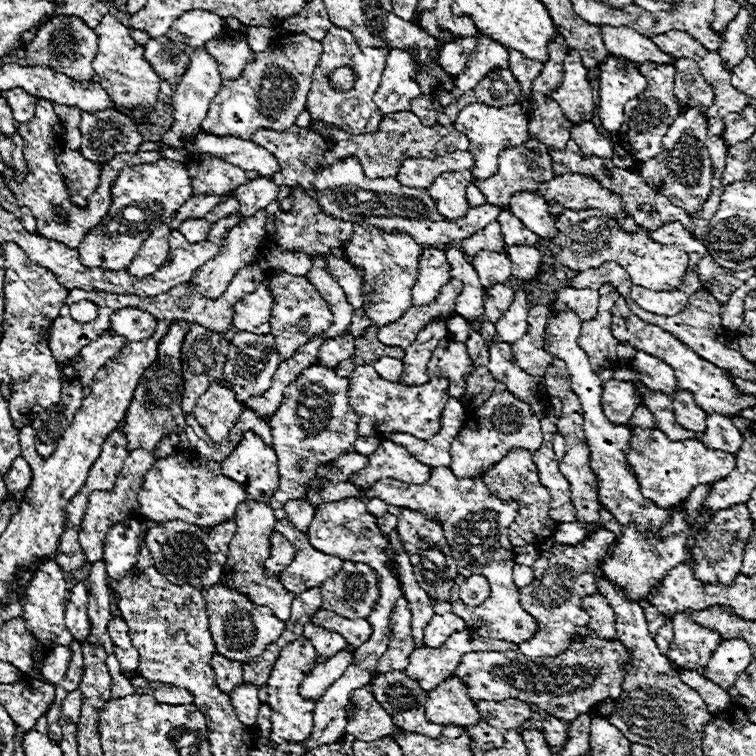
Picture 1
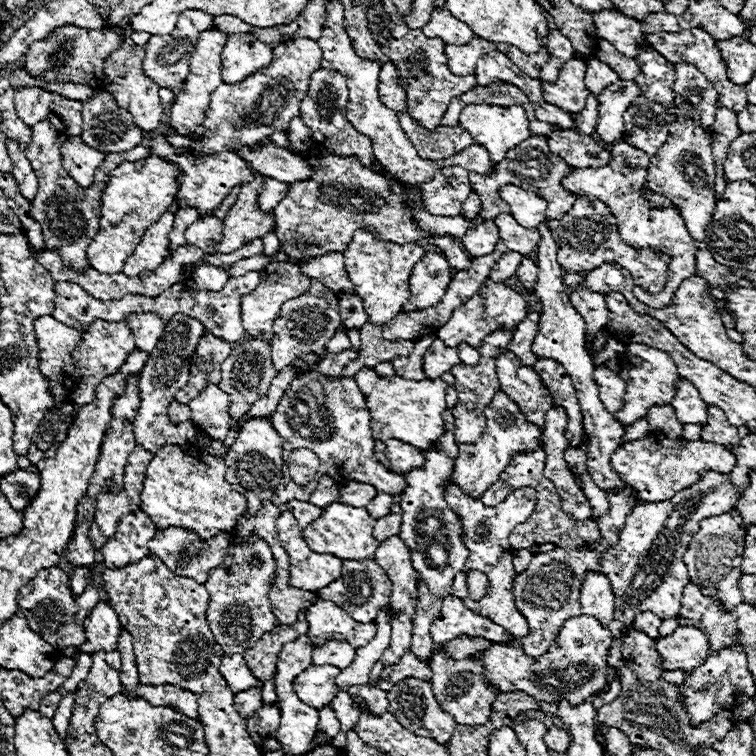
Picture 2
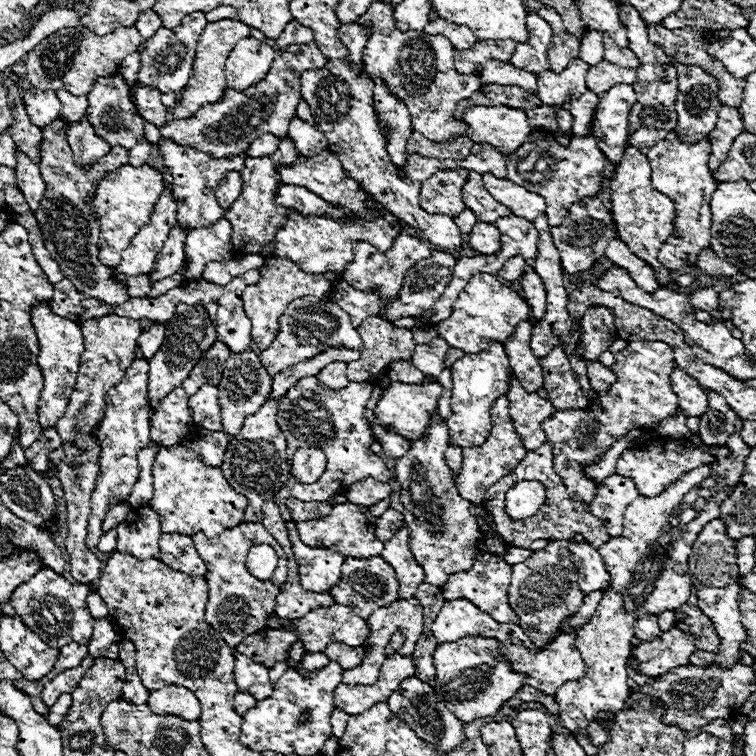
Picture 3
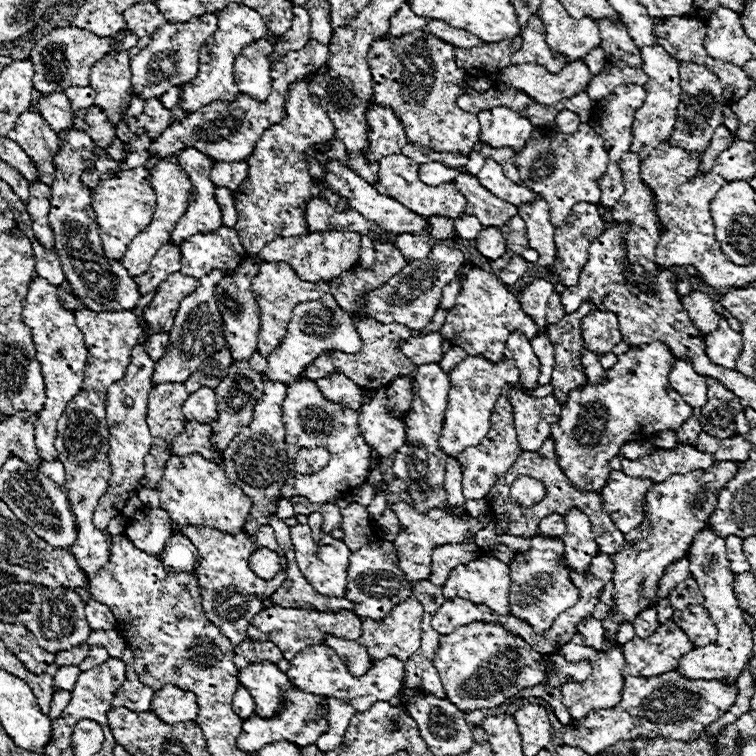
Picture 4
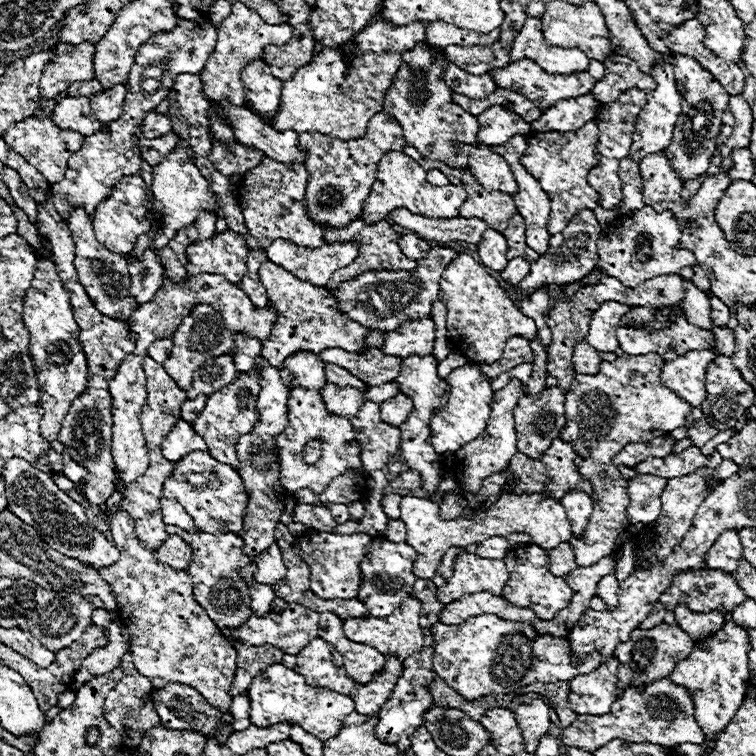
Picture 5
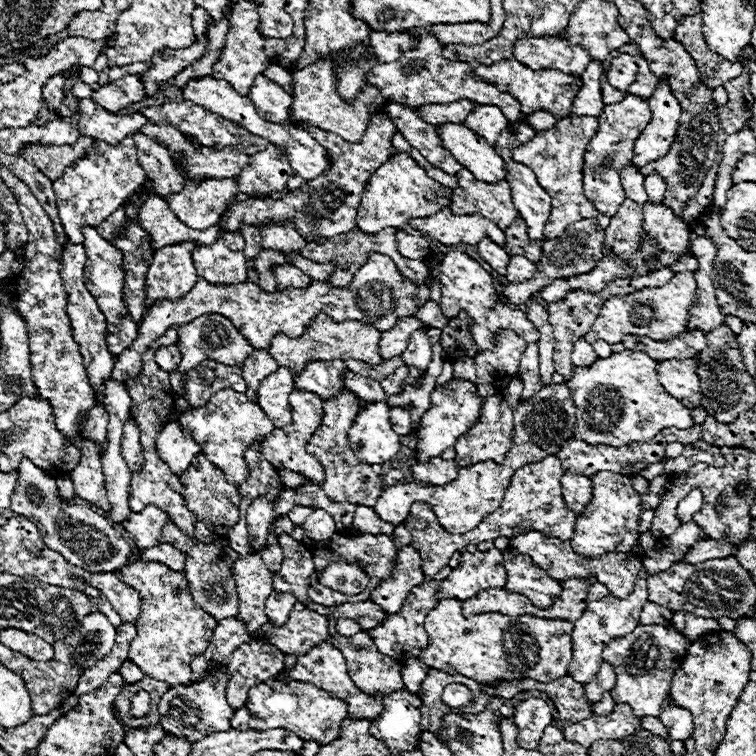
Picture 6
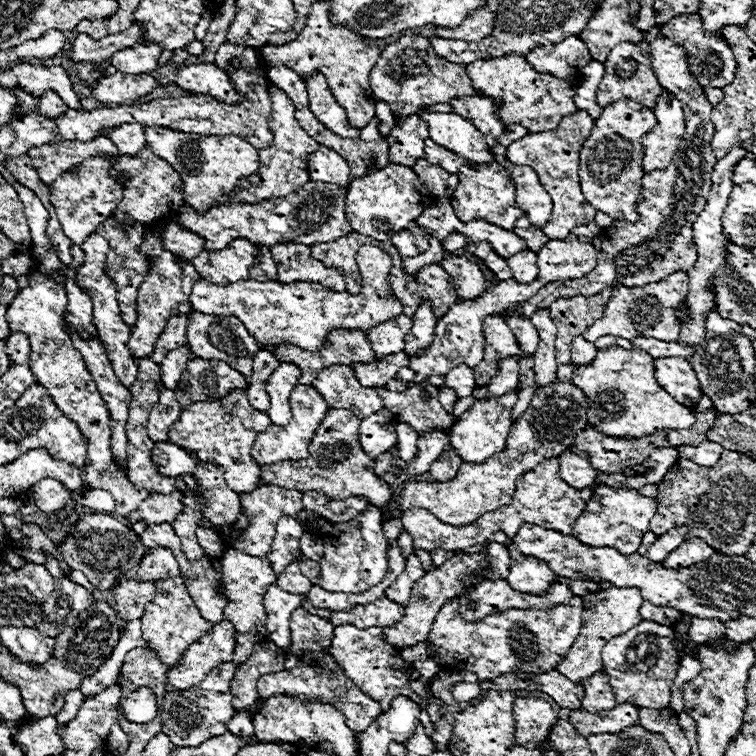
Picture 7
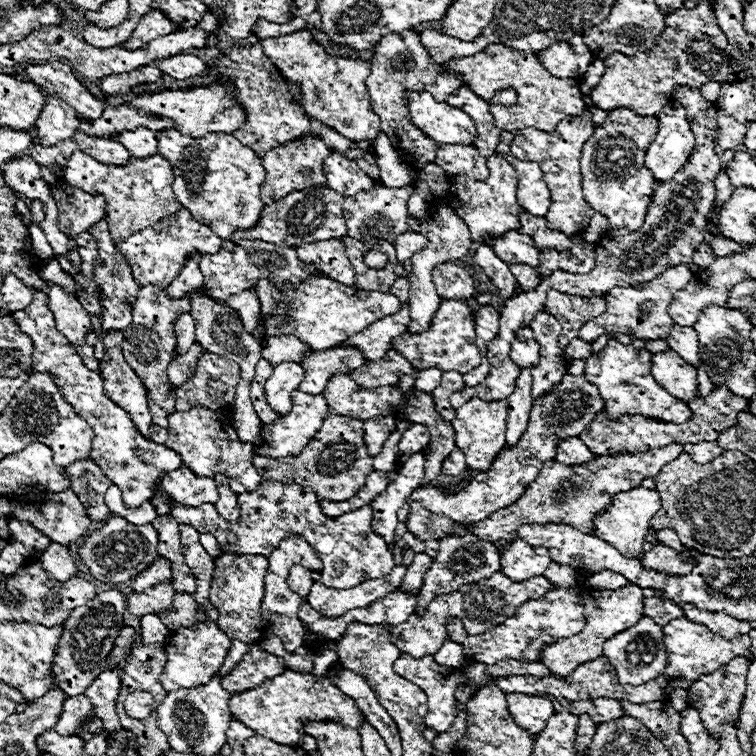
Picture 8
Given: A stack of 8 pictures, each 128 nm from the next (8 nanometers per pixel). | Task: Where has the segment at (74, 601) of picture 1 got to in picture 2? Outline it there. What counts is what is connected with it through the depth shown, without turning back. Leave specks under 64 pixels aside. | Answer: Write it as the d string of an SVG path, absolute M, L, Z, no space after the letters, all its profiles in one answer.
M74 568L74 574L70 576L70 588L72 592L78 596L86 590L86 586L92 582L92 576L94 572L88 570L88 568Z

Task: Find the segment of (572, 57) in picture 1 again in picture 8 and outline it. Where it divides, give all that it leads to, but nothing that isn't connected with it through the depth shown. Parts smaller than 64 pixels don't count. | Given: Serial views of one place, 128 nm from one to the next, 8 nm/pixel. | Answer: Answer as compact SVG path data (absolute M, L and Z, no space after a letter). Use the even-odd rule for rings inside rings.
M490 44L484 52L470 56L470 58L456 58L444 64L446 70L460 72L464 76L464 82L476 92L478 96L484 96L490 104L490 112L494 114L496 126L500 130L516 132L522 128L536 128L542 132L552 132L556 124L564 116L578 116L580 112L586 110L584 100L580 98L580 88L574 78L556 78L548 74L538 64L536 54L526 54L526 52L516 52L504 44ZM504 88L512 88L518 94L518 102L512 106L502 106L502 104L492 104L492 96Z

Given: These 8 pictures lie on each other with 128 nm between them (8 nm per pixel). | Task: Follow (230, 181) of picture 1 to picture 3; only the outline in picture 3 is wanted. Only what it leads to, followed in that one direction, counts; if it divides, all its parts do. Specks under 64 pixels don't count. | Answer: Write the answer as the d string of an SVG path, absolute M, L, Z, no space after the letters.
M160 138L158 152L172 178L172 192L178 204L178 222L184 224L184 228L202 228L218 222L224 216L224 210L216 202L216 188L228 172L240 172L244 168L244 160L240 156L214 158L210 154L196 152L194 148L178 146L168 138Z

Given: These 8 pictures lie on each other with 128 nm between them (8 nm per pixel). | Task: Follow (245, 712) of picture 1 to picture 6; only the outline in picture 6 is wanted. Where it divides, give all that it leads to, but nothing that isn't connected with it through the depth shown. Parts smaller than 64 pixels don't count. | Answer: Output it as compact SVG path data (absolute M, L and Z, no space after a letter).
M238 708L238 710L234 712L230 724L232 724L232 728L248 728L248 718L250 718L248 710L246 710L246 708Z

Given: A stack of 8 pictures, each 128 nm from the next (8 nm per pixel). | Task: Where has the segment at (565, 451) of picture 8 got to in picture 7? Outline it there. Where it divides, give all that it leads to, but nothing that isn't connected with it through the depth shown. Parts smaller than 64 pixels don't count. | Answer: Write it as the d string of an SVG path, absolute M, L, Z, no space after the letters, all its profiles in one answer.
M570 448L560 456L560 478L568 486L572 486L576 490L584 490L592 484L594 476L596 476L596 470L590 468L588 460L572 454Z

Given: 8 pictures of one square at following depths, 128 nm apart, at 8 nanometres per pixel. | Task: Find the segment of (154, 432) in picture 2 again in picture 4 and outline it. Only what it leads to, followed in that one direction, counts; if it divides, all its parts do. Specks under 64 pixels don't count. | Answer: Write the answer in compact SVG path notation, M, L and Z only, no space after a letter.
M202 276L198 280L198 288L180 302L180 308L178 308L178 314L174 320L174 328L172 328L172 332L168 332L170 344L166 348L166 354L154 366L154 376L152 376L154 384L186 382L188 376L200 366L204 356L212 356L212 352L216 352L216 348L226 346L220 312L216 308L216 300L212 294L214 284L216 282L212 282L208 276Z

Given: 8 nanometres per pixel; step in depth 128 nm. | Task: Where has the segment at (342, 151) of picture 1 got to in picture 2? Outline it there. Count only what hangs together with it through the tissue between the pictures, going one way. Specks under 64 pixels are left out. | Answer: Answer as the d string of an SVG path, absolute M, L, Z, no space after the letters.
M400 112L398 120L406 138L416 146L418 156L424 160L440 160L474 144L472 136L460 126L438 126L436 130L426 130L408 112Z

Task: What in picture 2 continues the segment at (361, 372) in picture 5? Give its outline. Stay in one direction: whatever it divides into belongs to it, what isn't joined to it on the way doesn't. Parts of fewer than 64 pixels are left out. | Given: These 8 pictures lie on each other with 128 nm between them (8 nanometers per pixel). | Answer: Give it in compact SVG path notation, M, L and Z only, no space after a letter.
M366 322L360 328L360 338L362 346L358 352L358 358L348 362L346 368L342 370L344 378L352 378L360 368L374 368L376 364L384 360L394 360L400 356L408 356L414 348L414 342L388 342L382 338L382 326L374 326Z

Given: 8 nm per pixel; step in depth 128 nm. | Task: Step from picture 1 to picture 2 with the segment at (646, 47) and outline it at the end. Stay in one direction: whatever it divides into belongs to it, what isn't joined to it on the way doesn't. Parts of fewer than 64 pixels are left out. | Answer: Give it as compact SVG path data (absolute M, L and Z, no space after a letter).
M618 10L612 12L596 12L594 24L600 38L608 40L618 52L628 58L636 58L646 46L650 46L640 30L640 22L624 16Z

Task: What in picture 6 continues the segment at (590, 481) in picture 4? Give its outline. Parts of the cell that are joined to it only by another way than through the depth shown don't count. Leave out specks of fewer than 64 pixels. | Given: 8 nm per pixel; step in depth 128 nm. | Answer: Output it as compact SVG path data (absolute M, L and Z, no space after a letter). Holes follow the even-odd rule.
M624 350L624 352L612 354L608 358L598 358L588 368L574 368L572 378L566 382L566 386L570 388L570 396L576 404L574 438L584 440L588 444L624 446L624 444L632 444L632 442L648 442L664 428L672 428L672 426L680 428L680 430L690 428L692 426L690 410L660 386L658 376L656 376L656 366L658 366L658 362L654 358L650 358L648 354ZM594 474L592 476L592 504L578 516L576 532L570 538L572 550L584 558L594 558L608 552L628 552L638 540L638 520L640 520L640 496L632 488L630 478L622 474Z

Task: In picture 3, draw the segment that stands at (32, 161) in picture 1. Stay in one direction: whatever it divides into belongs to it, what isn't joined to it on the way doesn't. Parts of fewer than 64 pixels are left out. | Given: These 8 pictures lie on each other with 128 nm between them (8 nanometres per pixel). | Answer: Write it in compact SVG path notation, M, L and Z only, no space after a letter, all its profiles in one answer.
M56 118L52 124L44 126L42 130L42 144L40 144L40 172L46 182L44 200L36 214L36 220L42 230L44 246L48 248L50 256L62 270L62 276L72 280L84 296L92 296L104 304L124 304L128 296L124 296L124 286L112 282L112 274L116 268L108 268L98 260L98 236L100 236L100 222L96 210L92 208L92 196L96 194L96 186L102 180L104 172L112 172L118 166L126 164L128 156L126 150L116 146L112 148L92 170L80 170L74 166L72 150L66 142L66 124Z

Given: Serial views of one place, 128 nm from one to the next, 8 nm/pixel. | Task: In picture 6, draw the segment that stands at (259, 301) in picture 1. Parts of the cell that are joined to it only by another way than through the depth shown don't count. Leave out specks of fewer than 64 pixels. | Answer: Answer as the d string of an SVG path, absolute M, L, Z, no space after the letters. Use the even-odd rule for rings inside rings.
M288 264L274 266L272 274L274 274L276 282L278 282L278 290L286 290L288 286L292 286L292 288L308 288L312 284L312 280L308 276L304 276L298 268L288 266ZM324 312L316 314L316 318L308 324L308 328L304 330L302 336L298 338L290 338L286 334L278 334L274 336L268 354L276 360L278 366L288 366L290 372L298 374L302 372L306 362L312 360L364 360L366 364L380 364L382 358L378 354L378 344L380 344L380 330L372 328L370 324L364 322L356 322L356 320L348 320L348 322L334 322L332 318L328 318Z

